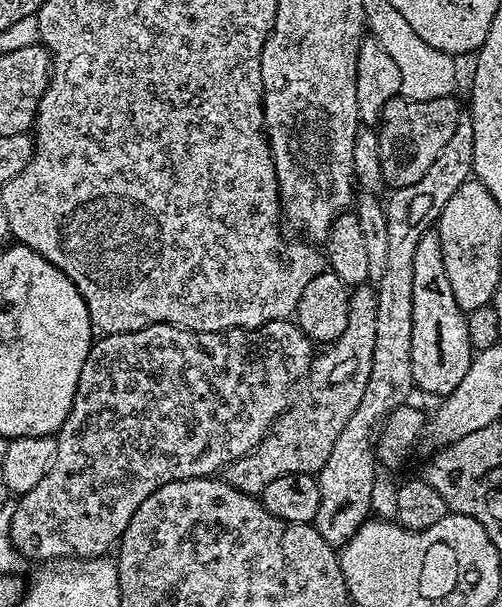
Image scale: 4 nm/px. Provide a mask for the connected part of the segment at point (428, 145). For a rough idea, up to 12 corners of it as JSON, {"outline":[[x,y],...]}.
{"outline":[[454,95],[396,98],[377,128],[384,185],[413,186],[461,119]]}

